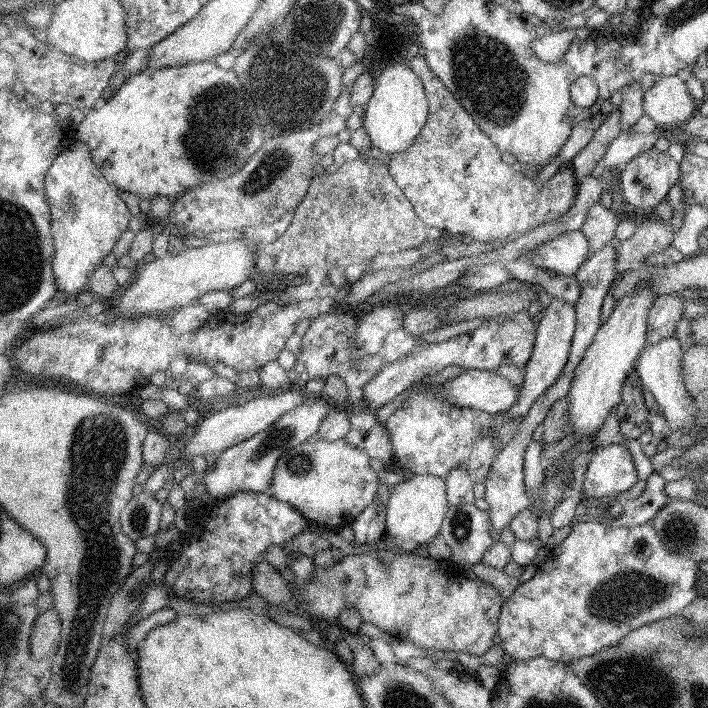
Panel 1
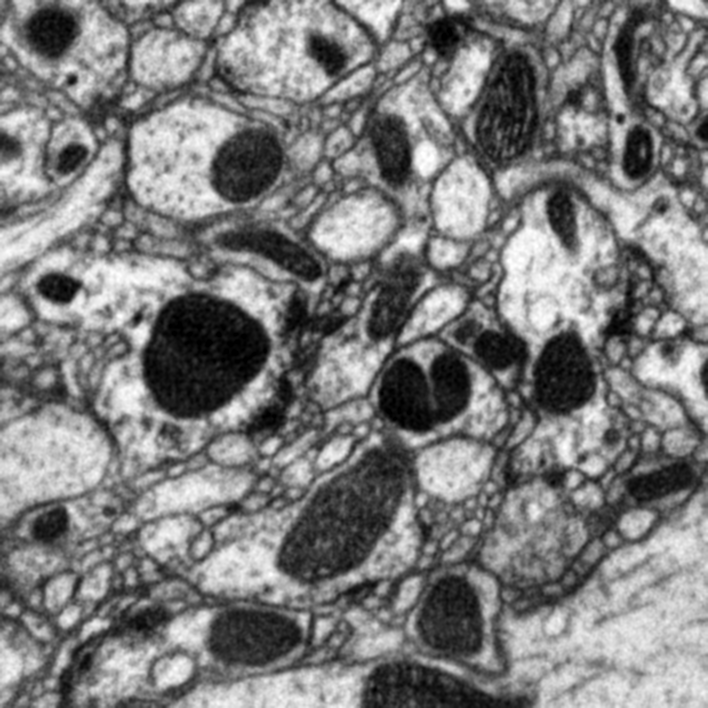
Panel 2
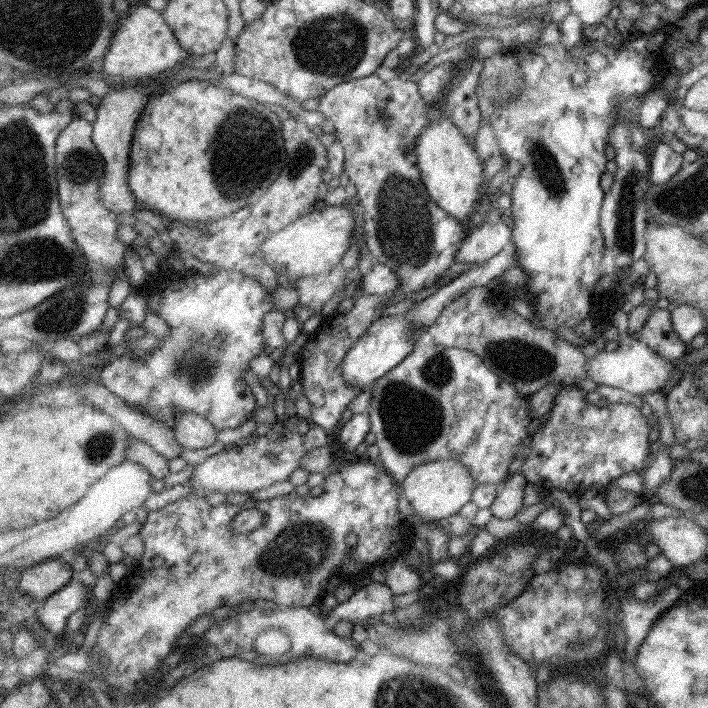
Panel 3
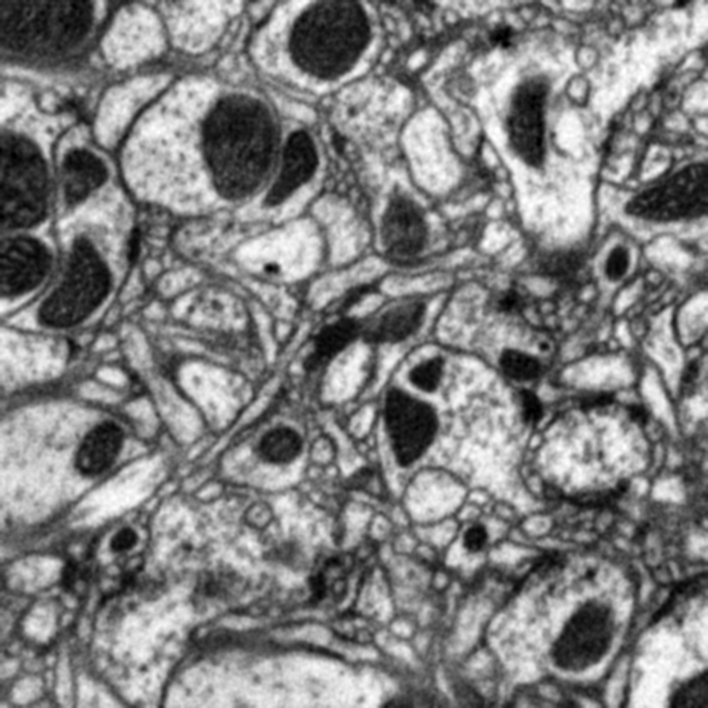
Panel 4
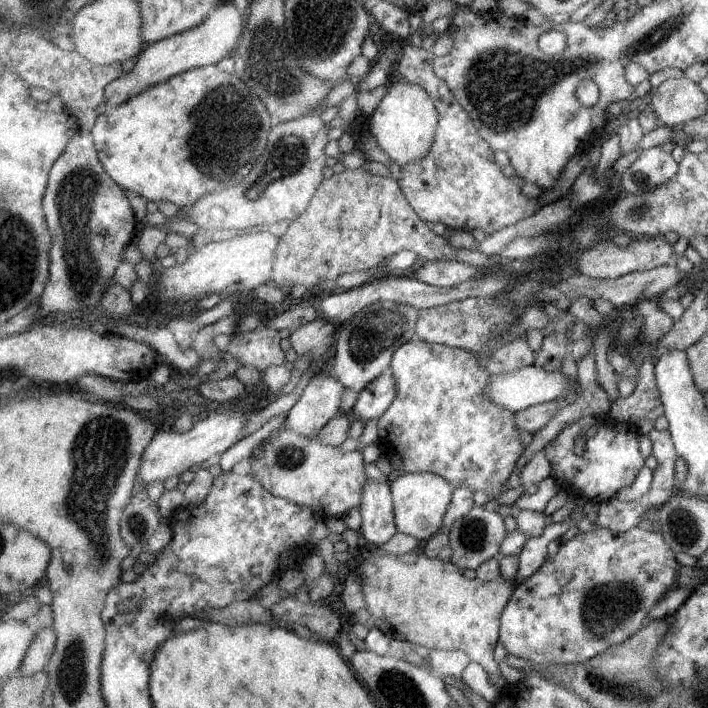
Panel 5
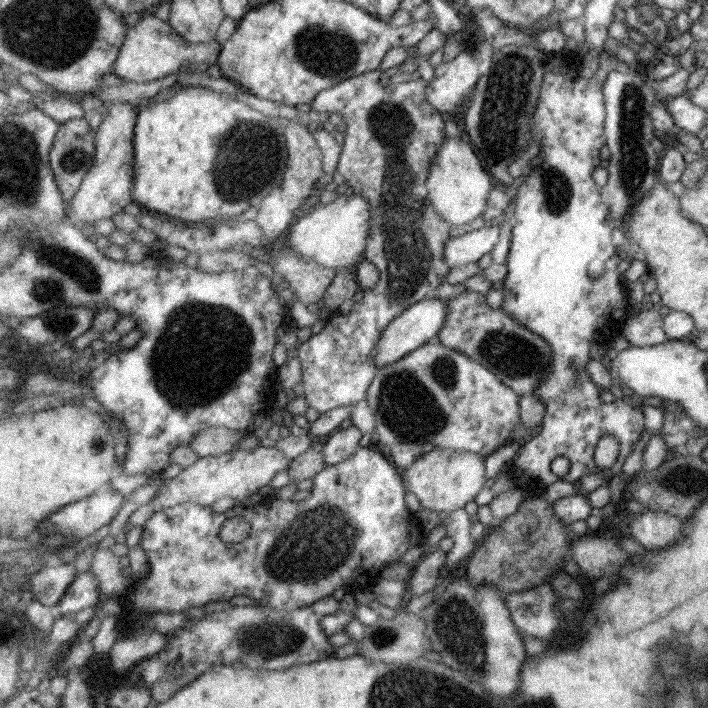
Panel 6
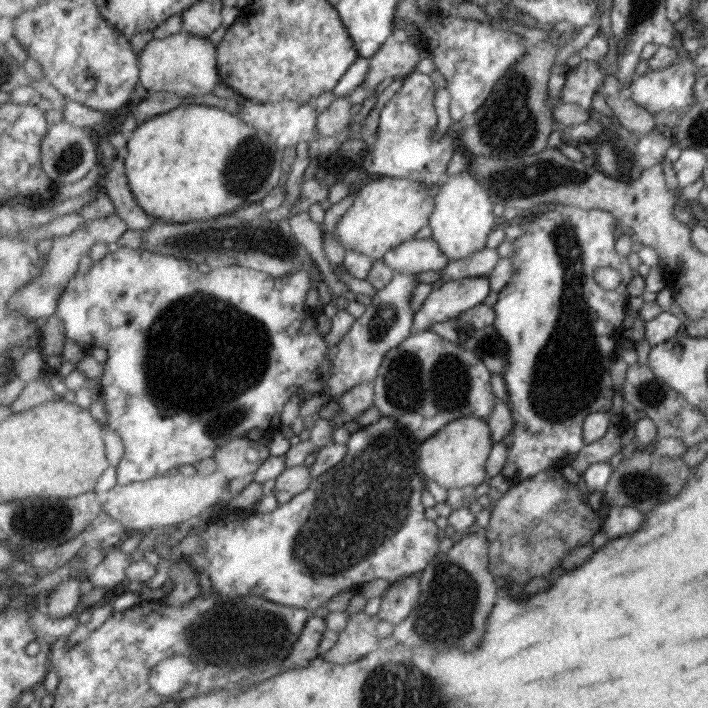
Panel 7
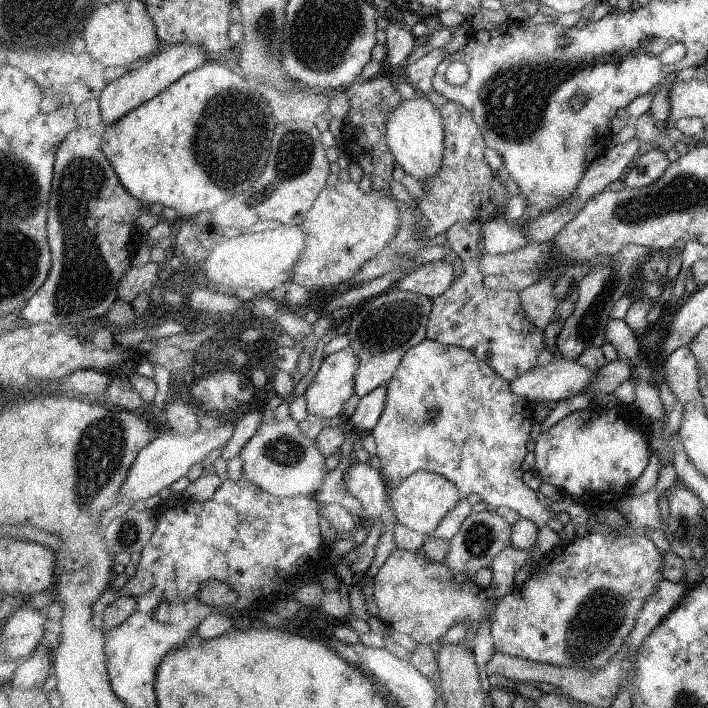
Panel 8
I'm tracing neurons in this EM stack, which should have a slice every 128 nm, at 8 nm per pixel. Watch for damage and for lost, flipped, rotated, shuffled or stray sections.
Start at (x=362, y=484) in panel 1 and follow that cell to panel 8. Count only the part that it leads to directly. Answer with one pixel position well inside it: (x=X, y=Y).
(x=280, y=459)

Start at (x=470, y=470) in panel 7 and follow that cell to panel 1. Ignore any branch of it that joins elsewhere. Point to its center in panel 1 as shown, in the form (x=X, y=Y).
(x=417, y=509)

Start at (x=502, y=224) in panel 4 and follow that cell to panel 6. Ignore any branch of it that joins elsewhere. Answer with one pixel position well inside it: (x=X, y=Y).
(x=468, y=249)

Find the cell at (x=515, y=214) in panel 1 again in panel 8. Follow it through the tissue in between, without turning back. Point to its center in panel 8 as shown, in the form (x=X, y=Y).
(x=468, y=188)

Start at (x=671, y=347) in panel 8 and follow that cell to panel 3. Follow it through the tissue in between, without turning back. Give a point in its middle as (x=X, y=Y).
(x=689, y=322)

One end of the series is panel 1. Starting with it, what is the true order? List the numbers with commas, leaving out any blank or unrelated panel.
1, 5, 8, 4, 3, 6, 2, 7

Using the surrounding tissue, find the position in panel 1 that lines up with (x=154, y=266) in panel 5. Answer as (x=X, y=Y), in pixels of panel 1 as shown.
(x=154, y=266)

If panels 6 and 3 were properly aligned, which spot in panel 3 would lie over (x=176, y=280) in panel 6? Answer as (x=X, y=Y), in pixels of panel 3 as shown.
(x=176, y=280)

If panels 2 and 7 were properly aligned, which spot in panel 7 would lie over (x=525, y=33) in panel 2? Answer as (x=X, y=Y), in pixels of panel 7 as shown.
(x=525, y=33)

